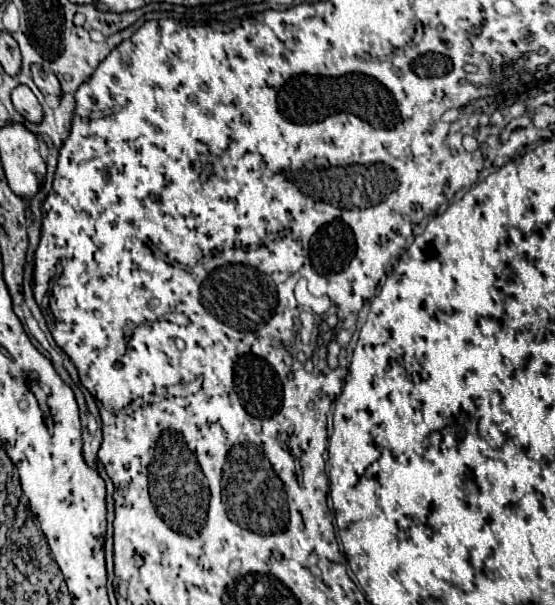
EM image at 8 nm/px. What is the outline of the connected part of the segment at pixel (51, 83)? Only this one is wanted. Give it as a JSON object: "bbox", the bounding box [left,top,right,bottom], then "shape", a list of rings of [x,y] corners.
{"bbox":[31,64,61,96],"shape":[[[33,64],[31,66],[31,78],[37,84],[37,88],[47,96],[47,94],[55,94],[61,96],[61,88],[59,88],[59,80],[55,78],[53,72],[45,72],[41,64]]]}

